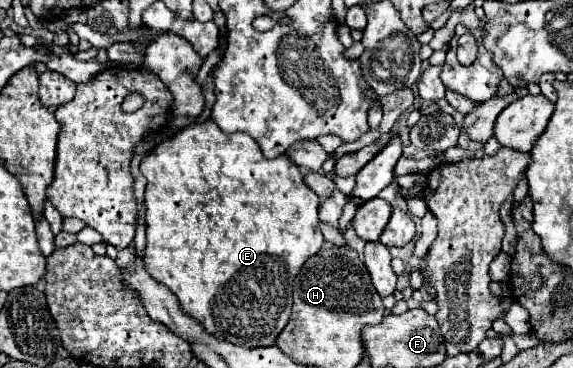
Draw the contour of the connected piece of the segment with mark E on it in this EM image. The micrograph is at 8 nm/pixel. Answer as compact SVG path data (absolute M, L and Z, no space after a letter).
M212 118L206 122L192 122L178 130L174 136L166 138L150 154L146 154L140 162L140 172L148 180L146 186L146 250L144 250L144 264L148 266L148 274L168 286L172 294L180 300L180 306L186 314L194 316L210 334L216 334L222 340L234 342L234 344L244 344L248 348L256 346L272 346L276 336L282 332L290 318L292 310L292 280L296 272L302 268L302 264L314 256L324 238L322 232L318 232L318 198L316 194L304 184L304 178L298 170L298 166L290 160L288 154L280 154L274 160L268 160L262 156L260 146L248 136L248 134L224 134Z

